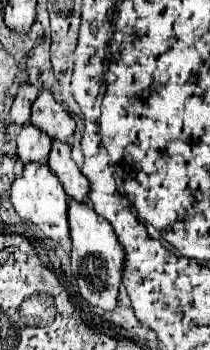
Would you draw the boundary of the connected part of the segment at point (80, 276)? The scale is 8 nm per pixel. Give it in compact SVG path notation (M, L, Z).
M68 198L68 224L72 240L72 270L76 274L82 298L88 300L92 306L114 310L118 300L118 286L122 284L124 250L112 226L104 218L100 218L88 204L76 202L72 198Z

